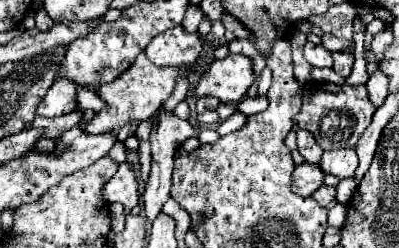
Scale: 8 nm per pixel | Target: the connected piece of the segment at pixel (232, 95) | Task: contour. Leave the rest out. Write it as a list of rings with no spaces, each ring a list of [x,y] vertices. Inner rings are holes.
[[[228,55],[226,59],[214,61],[202,75],[196,87],[196,99],[204,95],[214,95],[222,103],[240,101],[248,87],[256,81],[252,61],[244,55]]]

